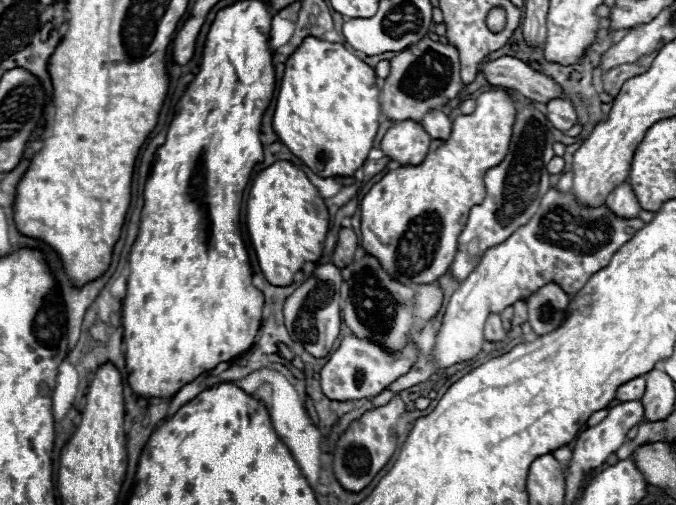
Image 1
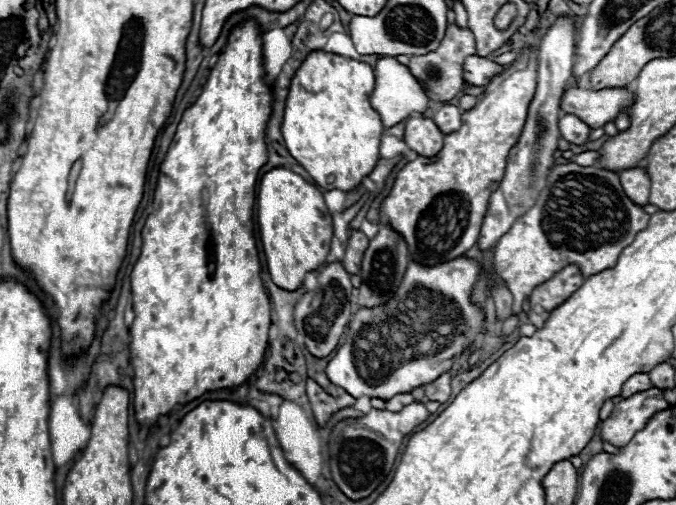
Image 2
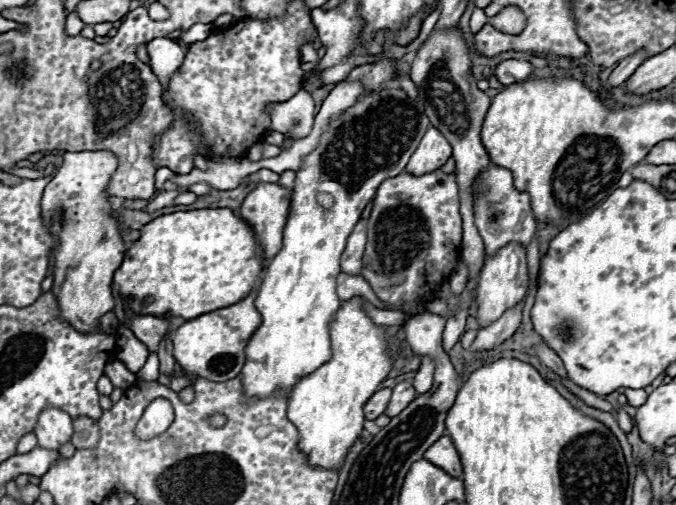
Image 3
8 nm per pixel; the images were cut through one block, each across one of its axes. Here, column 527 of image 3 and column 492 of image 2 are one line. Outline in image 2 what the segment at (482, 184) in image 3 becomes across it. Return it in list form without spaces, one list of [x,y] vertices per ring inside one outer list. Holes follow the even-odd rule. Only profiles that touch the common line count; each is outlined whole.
[[[560,18],[542,38],[542,44],[538,50],[536,92],[534,92],[534,98],[528,106],[528,116],[526,116],[522,134],[516,142],[516,146],[508,154],[504,178],[502,178],[498,190],[490,194],[488,210],[486,210],[486,216],[482,220],[482,228],[480,228],[480,238],[476,242],[482,252],[490,250],[496,244],[496,240],[502,234],[506,234],[512,228],[512,224],[536,204],[540,190],[544,190],[544,182],[548,178],[548,170],[554,164],[554,152],[556,152],[556,144],[560,138],[560,130],[558,130],[560,108],[558,108],[558,104],[560,104],[562,90],[568,84],[570,70],[574,66],[574,36],[576,36],[576,32],[574,32],[572,20]]]

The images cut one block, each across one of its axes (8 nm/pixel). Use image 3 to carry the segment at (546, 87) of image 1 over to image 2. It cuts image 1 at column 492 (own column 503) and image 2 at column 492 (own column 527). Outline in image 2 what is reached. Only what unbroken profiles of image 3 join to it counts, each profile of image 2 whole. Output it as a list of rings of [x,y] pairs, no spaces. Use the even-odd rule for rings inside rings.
[[[468,56],[464,62],[464,80],[470,86],[486,86],[500,70],[506,70],[508,66],[500,66],[488,58],[482,56]]]

